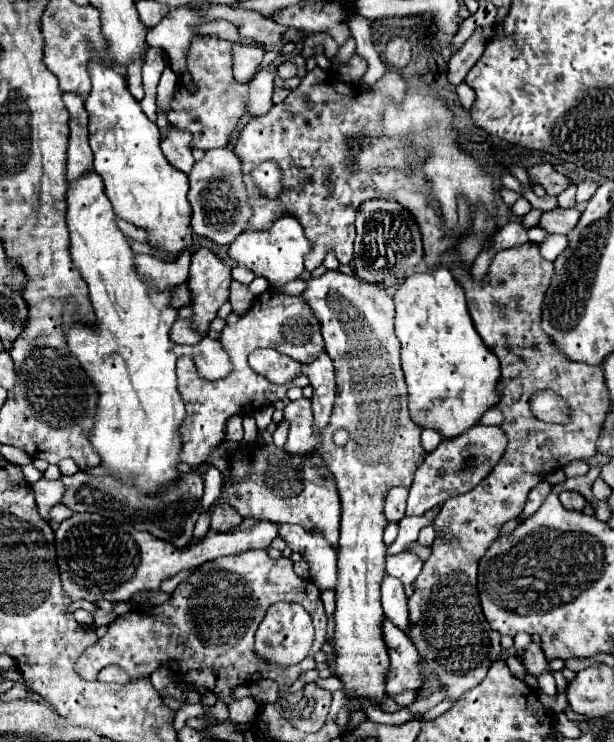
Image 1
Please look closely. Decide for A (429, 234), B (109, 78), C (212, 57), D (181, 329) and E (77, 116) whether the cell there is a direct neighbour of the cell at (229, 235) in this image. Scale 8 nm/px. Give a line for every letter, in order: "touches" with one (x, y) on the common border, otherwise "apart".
A: touches (245, 187)
B: touches (189, 202)
C: touches (215, 147)
D: apart
E: apart

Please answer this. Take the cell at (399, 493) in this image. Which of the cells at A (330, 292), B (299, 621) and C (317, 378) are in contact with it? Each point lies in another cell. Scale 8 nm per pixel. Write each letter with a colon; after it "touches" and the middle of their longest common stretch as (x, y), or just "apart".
A: touches (385, 500)
B: apart
C: apart

